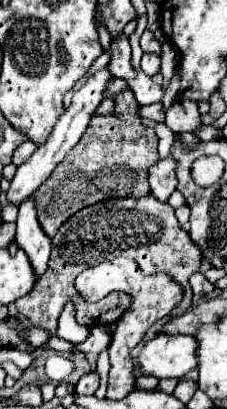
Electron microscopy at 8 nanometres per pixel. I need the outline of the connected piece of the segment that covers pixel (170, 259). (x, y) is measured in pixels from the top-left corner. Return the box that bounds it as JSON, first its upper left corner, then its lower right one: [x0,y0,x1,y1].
[16,194,202,336]

